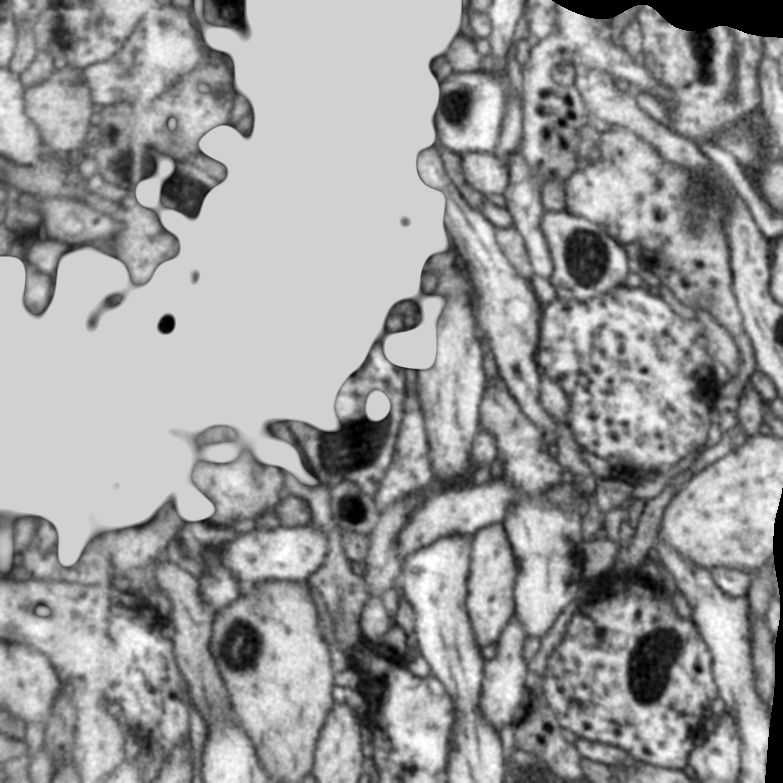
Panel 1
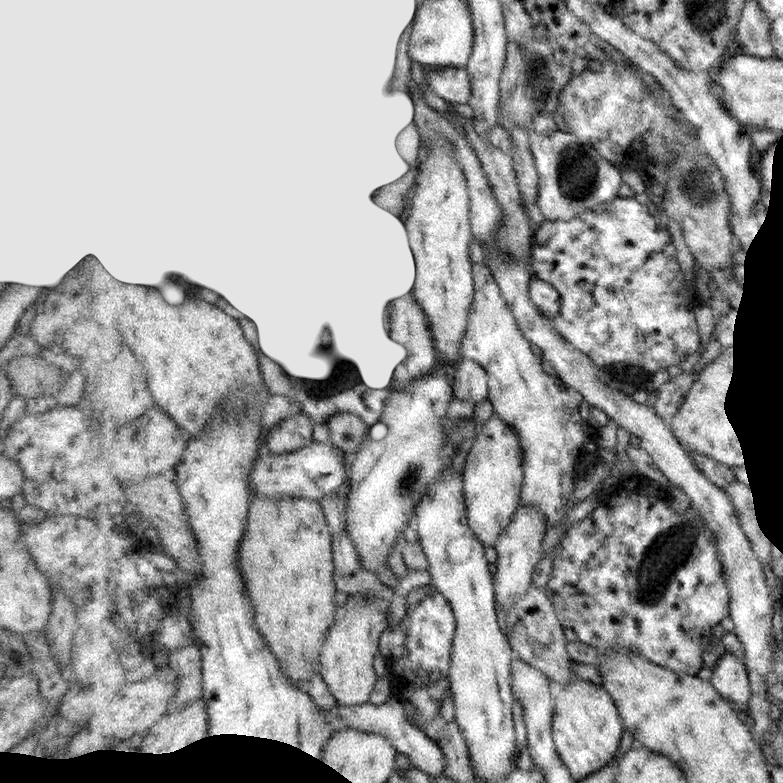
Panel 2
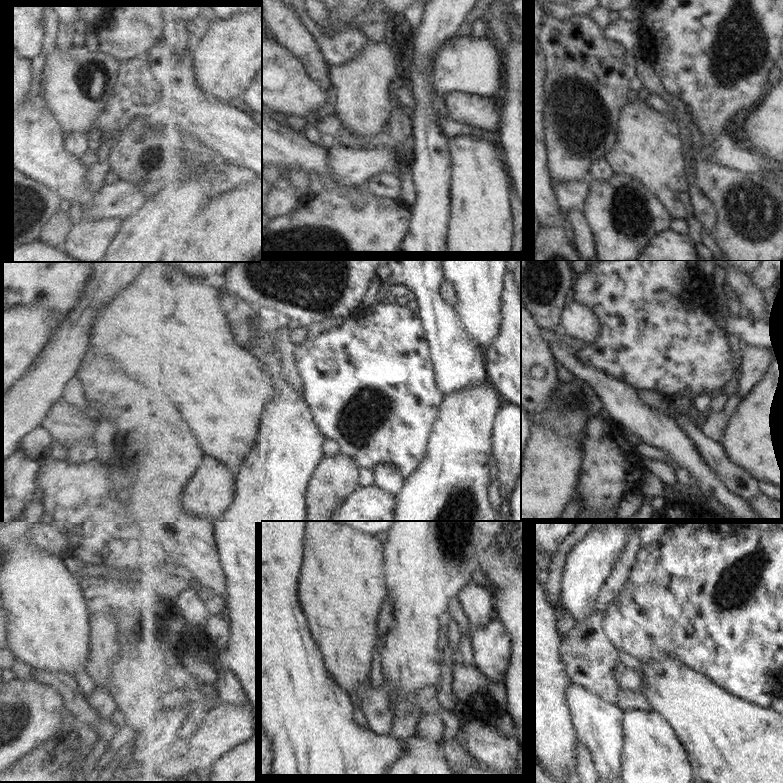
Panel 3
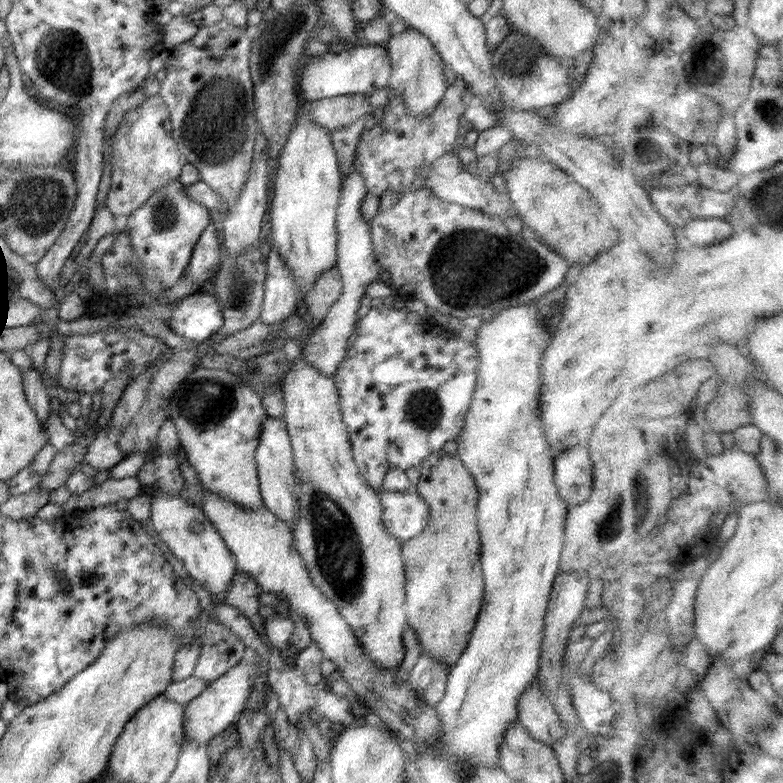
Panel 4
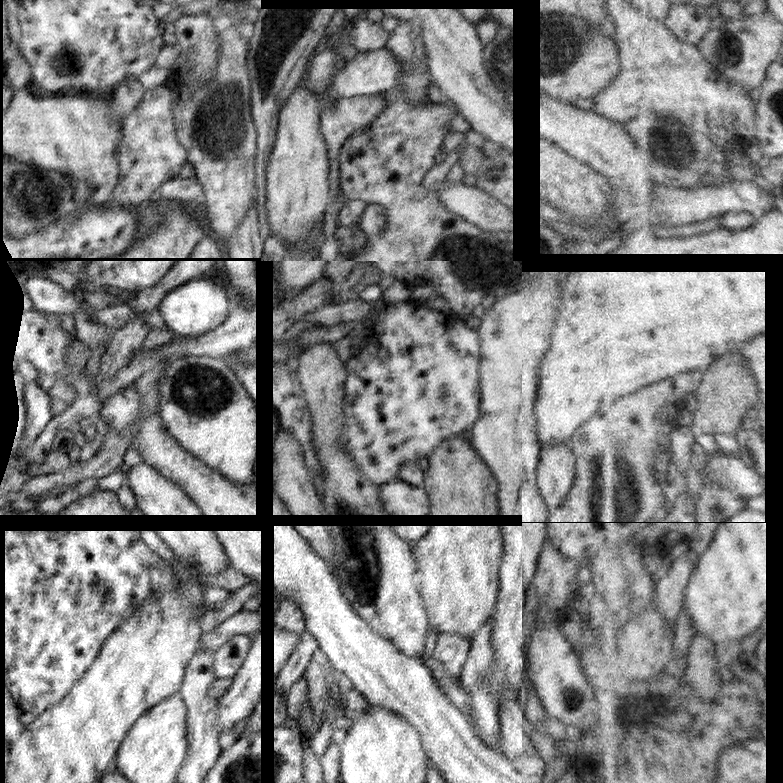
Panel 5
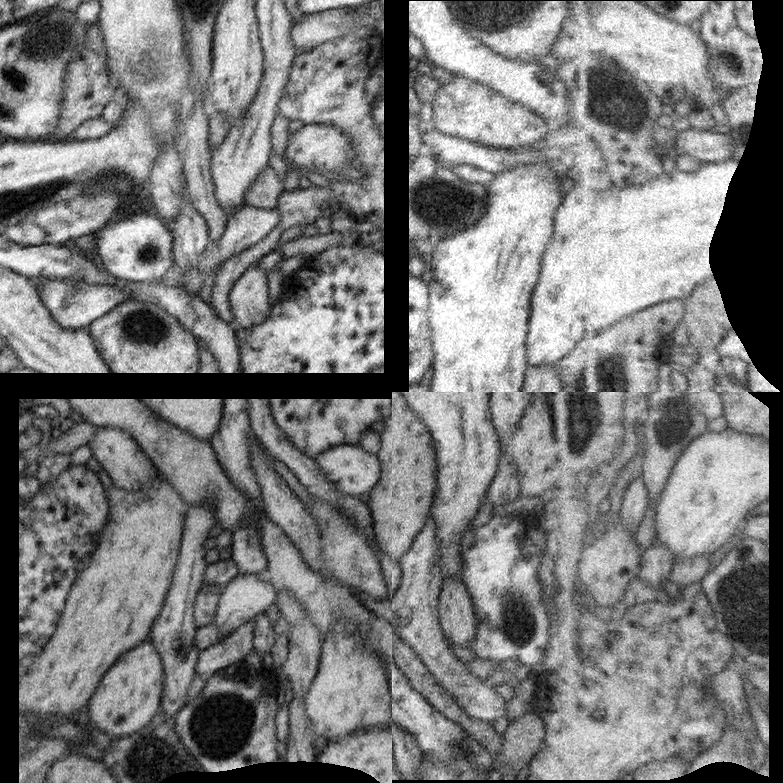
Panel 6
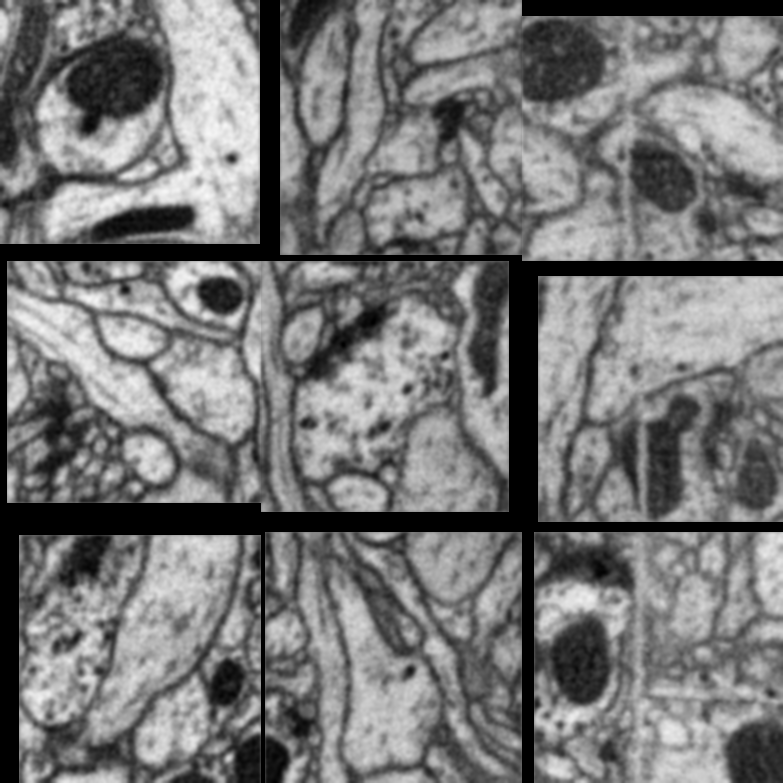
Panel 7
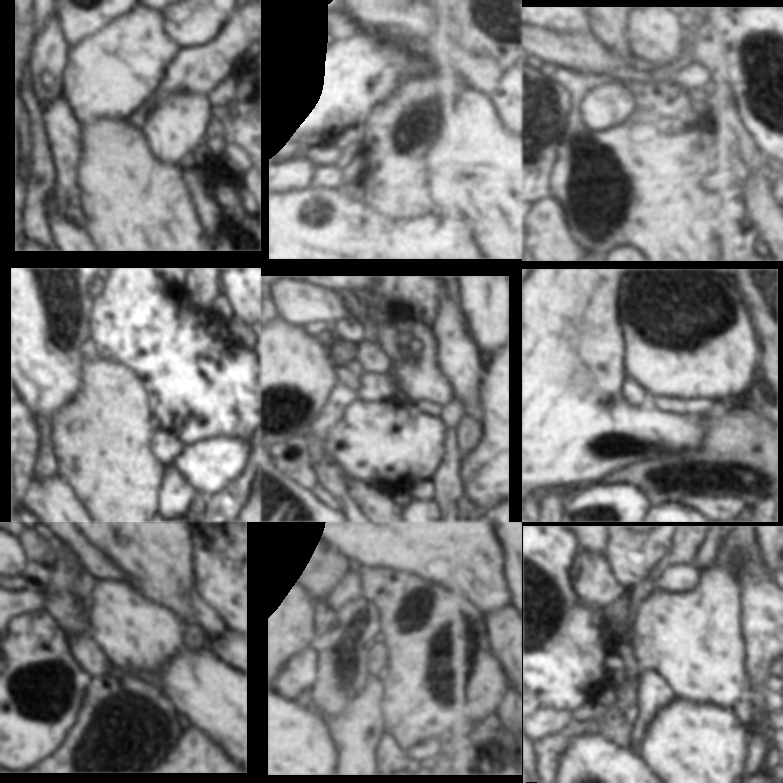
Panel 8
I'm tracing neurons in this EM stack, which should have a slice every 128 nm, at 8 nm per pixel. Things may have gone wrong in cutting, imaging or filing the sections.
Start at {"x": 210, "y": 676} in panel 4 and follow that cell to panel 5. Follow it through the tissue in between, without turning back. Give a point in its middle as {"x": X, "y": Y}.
{"x": 230, "y": 659}

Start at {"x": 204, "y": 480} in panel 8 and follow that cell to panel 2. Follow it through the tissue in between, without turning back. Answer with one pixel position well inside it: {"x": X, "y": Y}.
{"x": 318, "y": 470}

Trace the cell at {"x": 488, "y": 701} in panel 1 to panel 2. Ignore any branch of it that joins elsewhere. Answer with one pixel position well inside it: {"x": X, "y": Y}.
{"x": 519, "y": 547}

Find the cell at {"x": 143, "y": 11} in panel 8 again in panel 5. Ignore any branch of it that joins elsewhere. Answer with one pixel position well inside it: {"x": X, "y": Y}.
{"x": 202, "y": 403}

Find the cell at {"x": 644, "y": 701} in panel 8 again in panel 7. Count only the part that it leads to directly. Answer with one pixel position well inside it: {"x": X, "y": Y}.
{"x": 442, "y": 765}

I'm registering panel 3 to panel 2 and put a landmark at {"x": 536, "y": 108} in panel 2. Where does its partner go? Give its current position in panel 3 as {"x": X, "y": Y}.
{"x": 583, "y": 146}

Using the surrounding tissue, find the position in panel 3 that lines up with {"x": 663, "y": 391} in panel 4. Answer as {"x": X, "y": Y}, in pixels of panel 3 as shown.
{"x": 122, "y": 392}

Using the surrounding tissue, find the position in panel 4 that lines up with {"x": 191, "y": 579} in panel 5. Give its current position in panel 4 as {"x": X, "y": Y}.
{"x": 186, "y": 571}

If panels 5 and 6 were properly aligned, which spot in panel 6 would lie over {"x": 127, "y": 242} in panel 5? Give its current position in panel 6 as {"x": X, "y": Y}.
{"x": 59, "y": 185}

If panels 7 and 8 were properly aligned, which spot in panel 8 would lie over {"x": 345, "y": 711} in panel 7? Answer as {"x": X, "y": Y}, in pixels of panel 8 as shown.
{"x": 750, "y": 655}

